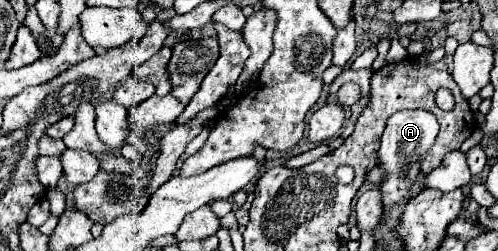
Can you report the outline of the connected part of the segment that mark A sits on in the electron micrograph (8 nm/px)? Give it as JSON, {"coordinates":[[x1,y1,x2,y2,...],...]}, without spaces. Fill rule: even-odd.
{"coordinates":[[401,110,389,118,379,148,379,168,385,170,385,178,379,186,385,214,389,214,395,208,397,200,401,202,409,200,411,186,417,182,417,176,421,172,421,158,433,146,437,132,439,132,437,118,425,110]]}

